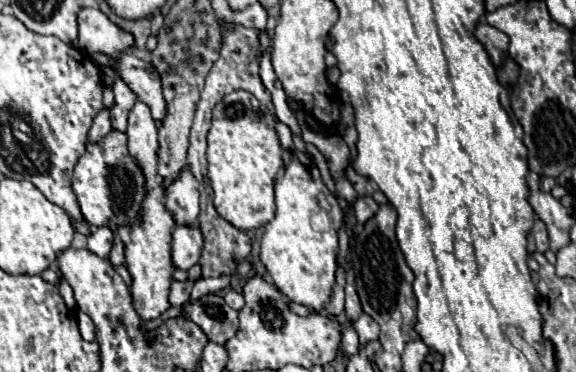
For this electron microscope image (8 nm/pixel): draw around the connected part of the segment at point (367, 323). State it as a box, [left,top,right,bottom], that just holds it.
[354,314,380,344]

